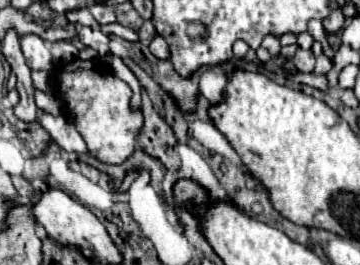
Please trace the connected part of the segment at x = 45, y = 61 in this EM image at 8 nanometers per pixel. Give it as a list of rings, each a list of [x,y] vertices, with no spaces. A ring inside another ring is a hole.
[[[23,35],[21,37],[21,49],[27,59],[27,65],[31,69],[51,69],[53,67],[53,57],[49,43],[43,41],[39,35]]]

